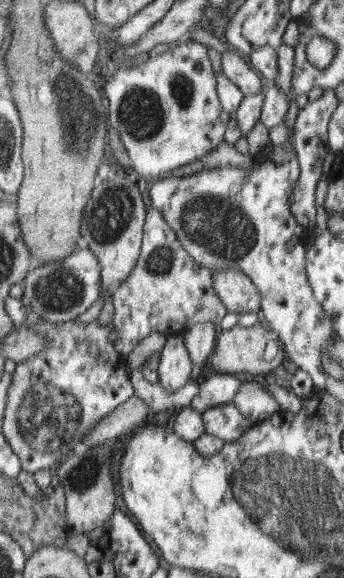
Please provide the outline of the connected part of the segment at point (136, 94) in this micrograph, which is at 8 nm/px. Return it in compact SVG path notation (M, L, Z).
M188 38L178 40L176 44L178 46L159 55L150 51L148 60L138 66L114 70L108 82L102 86L109 104L108 123L116 129L122 145L128 150L131 169L138 171L150 184L160 181L158 175L190 164L216 150L225 141L228 128L230 115L221 108L217 75L212 70L207 46Z

